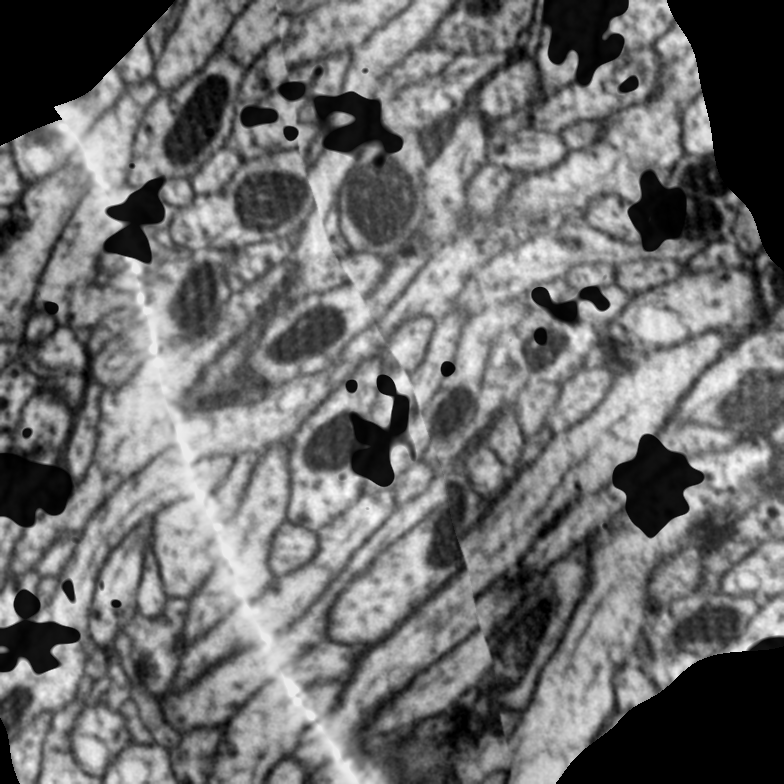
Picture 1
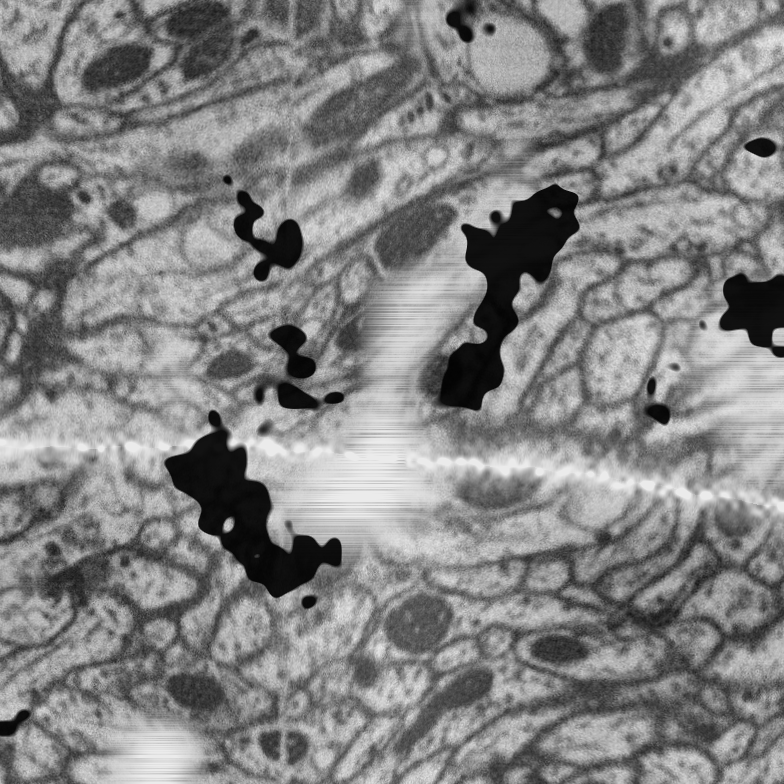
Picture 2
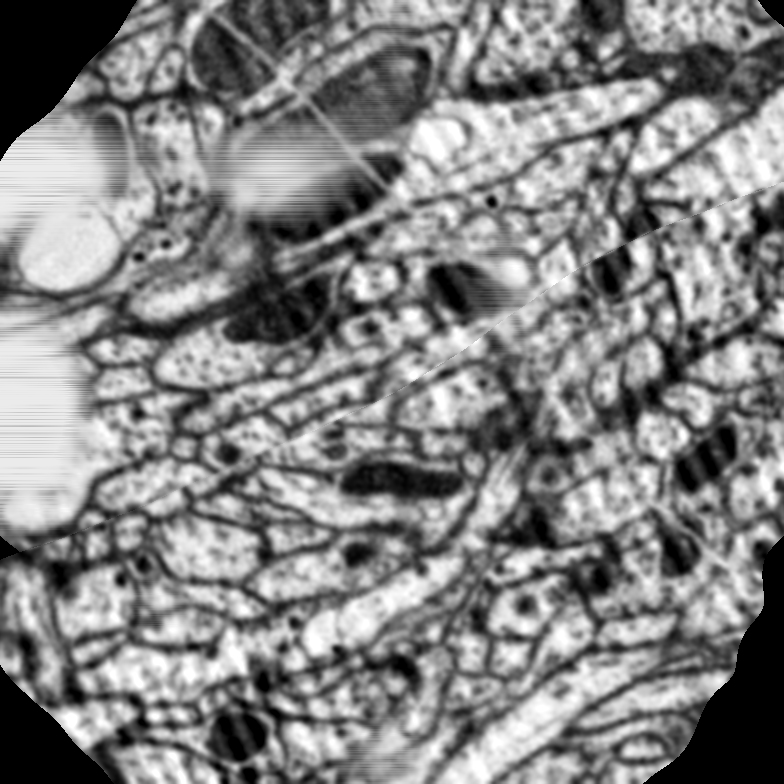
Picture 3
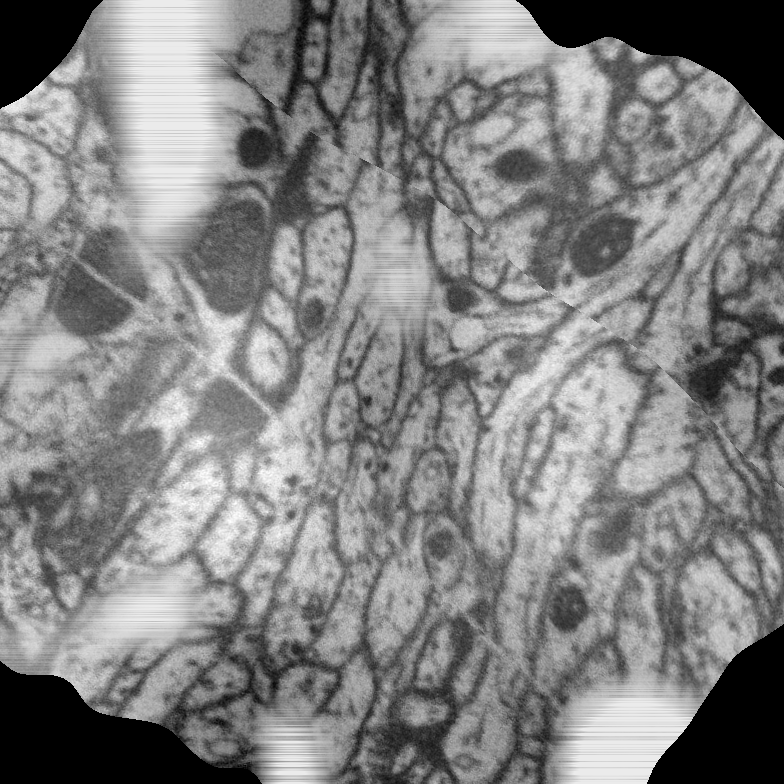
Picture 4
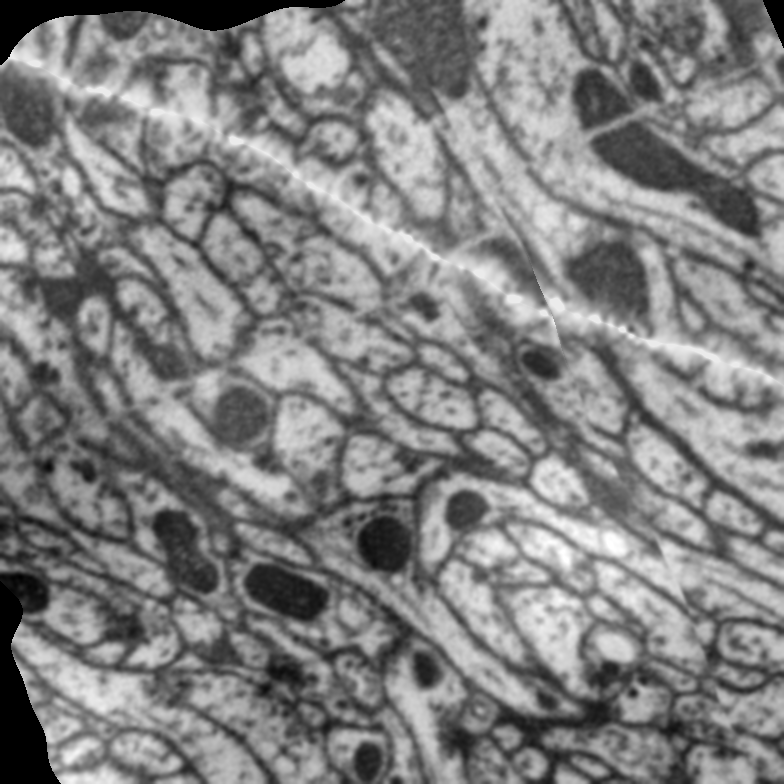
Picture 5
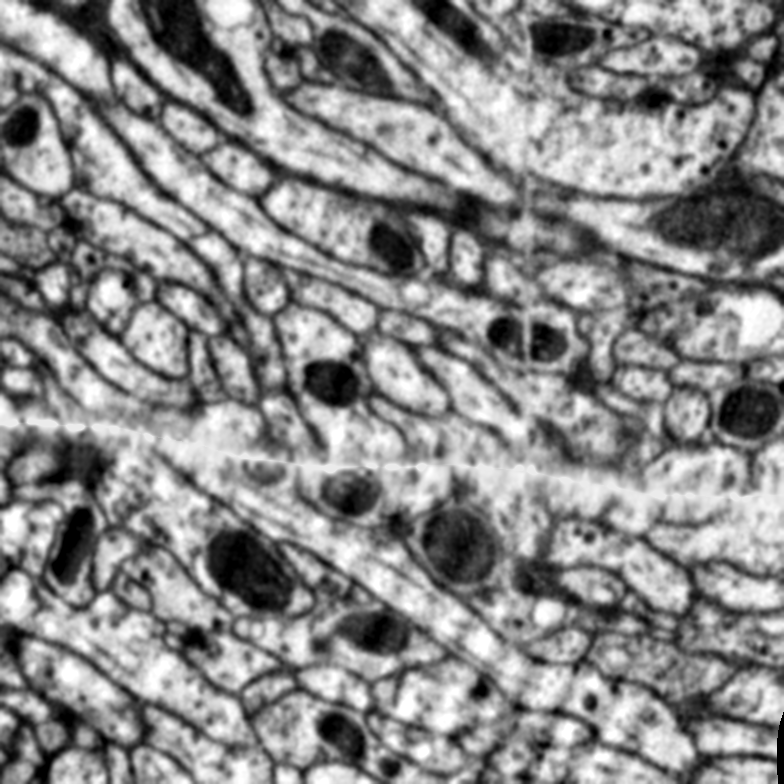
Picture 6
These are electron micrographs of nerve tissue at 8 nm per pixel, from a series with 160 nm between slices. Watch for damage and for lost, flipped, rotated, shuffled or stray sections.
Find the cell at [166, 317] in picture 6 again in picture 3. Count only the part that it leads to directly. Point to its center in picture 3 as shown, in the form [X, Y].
[190, 548]

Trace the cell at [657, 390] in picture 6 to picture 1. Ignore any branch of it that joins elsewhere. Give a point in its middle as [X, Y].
[589, 275]

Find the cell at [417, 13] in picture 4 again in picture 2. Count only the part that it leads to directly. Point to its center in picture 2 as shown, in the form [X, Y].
[759, 172]

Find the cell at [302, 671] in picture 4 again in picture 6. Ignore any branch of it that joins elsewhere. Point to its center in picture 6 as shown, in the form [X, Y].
[637, 508]

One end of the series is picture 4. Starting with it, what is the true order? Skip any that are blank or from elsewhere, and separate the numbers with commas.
4, 5, 6, 1, 2, 3

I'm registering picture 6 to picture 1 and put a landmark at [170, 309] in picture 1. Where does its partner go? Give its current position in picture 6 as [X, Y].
[212, 565]

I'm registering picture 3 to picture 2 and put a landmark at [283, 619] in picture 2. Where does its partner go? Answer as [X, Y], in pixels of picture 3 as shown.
[613, 465]

